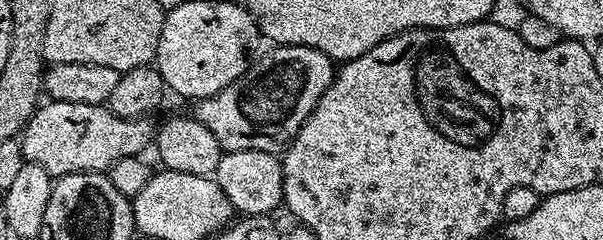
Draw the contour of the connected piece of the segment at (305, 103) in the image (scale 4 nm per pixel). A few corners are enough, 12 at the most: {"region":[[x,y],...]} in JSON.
{"region":[[282,44],[195,104],[225,152],[280,153],[335,61]]}

